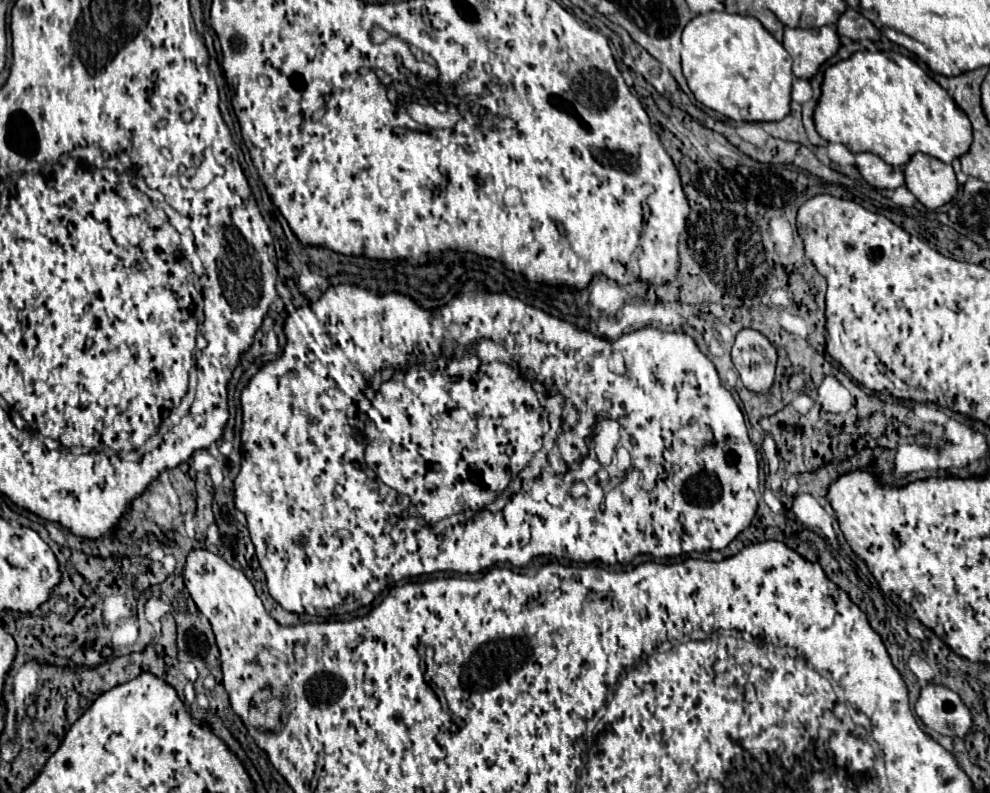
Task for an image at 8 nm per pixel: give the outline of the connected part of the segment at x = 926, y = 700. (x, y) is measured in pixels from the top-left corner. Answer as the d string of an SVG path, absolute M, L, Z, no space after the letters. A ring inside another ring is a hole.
M926 684L914 710L924 726L944 736L966 736L972 726L972 716L960 696L942 684Z

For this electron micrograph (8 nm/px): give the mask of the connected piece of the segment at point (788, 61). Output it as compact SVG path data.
M698 14L682 32L682 70L696 100L734 121L778 122L790 112L792 58L754 16Z

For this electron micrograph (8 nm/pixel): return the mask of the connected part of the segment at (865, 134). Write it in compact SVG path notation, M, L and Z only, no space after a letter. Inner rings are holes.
M864 50L828 66L814 124L828 142L840 142L854 154L872 152L892 166L904 166L916 152L952 164L972 144L968 116L914 60L898 52Z

